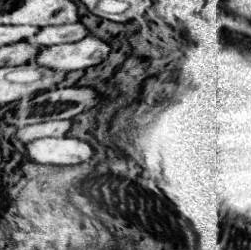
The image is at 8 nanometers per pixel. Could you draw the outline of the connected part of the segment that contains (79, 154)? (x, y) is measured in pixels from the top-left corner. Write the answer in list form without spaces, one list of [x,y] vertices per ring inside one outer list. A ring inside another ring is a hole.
[[[75,137],[59,139],[37,139],[27,145],[27,153],[35,163],[43,165],[77,165],[89,161],[95,155],[95,149]]]

